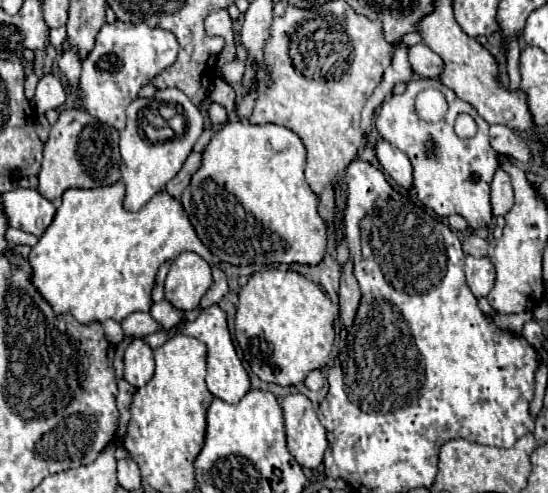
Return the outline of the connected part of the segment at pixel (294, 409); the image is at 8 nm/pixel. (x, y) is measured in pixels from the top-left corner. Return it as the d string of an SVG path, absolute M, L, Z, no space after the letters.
M296 393L286 395L280 405L284 409L288 451L302 467L320 467L328 441L326 431L316 417L312 401L306 395Z

